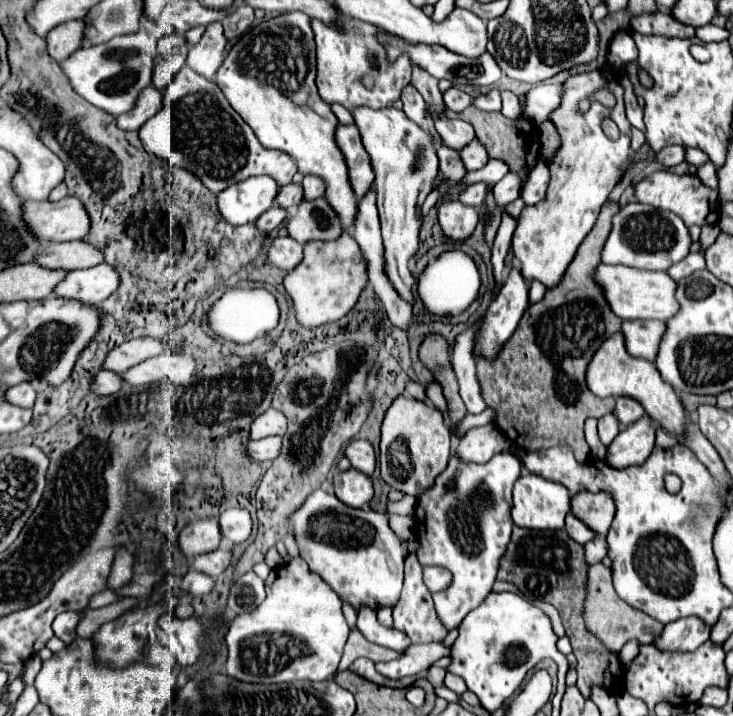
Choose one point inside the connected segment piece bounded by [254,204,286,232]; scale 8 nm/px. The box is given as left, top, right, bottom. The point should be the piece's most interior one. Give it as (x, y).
(272, 218)

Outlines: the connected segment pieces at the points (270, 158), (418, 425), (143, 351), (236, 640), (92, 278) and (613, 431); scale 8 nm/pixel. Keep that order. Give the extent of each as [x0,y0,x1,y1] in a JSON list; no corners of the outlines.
[[138,66,296,194],[380,396,452,496],[102,336,166,374],[226,558,350,684],[54,264,118,306],[598,414,620,446]]

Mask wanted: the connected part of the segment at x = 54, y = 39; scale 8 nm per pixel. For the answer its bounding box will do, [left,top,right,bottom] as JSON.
[44,20,84,62]

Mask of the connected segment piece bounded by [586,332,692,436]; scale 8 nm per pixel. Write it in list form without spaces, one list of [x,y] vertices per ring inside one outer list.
[[[616,332],[608,340],[604,340],[602,346],[598,348],[598,352],[592,356],[592,360],[590,360],[588,368],[586,368],[586,384],[600,398],[608,398],[608,396],[634,398],[636,402],[642,404],[646,414],[658,426],[662,426],[666,432],[674,432],[674,434],[680,436],[682,430],[686,430],[686,424],[692,422],[688,410],[678,400],[674,388],[670,388],[670,384],[666,384],[660,378],[660,372],[654,368],[654,364],[646,362],[642,358],[628,356],[628,352],[626,352],[626,348],[622,344],[622,334],[620,332]]]

